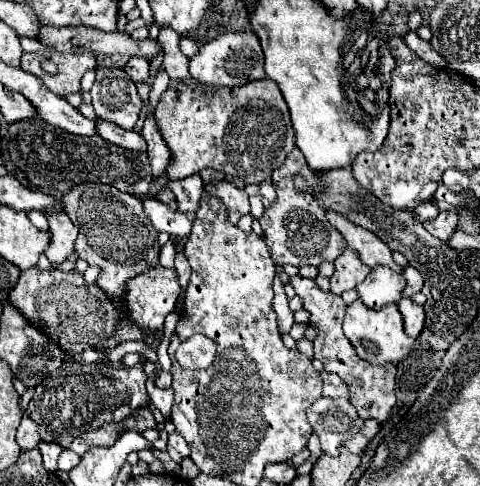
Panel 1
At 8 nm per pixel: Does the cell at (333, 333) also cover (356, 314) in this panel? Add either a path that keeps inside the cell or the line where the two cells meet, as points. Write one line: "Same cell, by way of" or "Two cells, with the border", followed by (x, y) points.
Two cells, with the border (346, 306), (342, 327), (355, 352), (363, 360), (375, 366), (396, 365)

